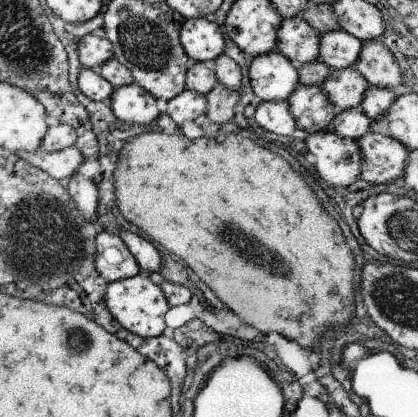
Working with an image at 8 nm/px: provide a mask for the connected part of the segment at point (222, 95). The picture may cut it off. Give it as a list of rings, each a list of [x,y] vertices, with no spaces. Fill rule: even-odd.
[[[215,84],[213,90],[207,92],[205,100],[207,100],[207,112],[205,116],[211,120],[211,128],[213,132],[221,132],[223,124],[229,124],[233,120],[235,108],[237,108],[237,94],[235,90],[225,88],[223,84]]]

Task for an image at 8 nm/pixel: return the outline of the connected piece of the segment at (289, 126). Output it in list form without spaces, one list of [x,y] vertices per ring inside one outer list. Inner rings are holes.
[[[261,102],[255,112],[253,120],[257,122],[257,128],[275,132],[279,136],[295,136],[297,134],[297,124],[293,114],[289,112],[289,102]]]

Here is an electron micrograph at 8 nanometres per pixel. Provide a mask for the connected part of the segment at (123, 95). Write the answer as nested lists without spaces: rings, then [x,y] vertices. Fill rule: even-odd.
[[[127,84],[119,86],[109,96],[113,114],[127,122],[127,124],[139,124],[139,126],[153,126],[157,116],[161,114],[155,106],[153,94],[149,94],[139,84]]]

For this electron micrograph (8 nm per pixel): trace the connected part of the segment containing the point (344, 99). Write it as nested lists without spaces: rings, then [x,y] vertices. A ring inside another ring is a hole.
[[[353,66],[347,70],[333,70],[321,84],[321,90],[327,94],[329,102],[335,104],[341,112],[359,108],[367,88],[369,82]]]

